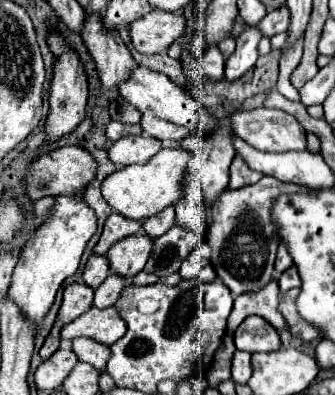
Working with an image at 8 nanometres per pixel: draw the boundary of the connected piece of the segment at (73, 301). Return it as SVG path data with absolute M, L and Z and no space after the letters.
M74 282L74 284L68 284L64 288L64 302L60 306L60 312L58 312L58 318L56 318L54 328L50 332L50 338L46 338L46 346L44 348L54 348L56 350L60 328L64 324L76 320L88 308L92 308L92 298L94 298L94 290L90 286L86 286L86 284Z

